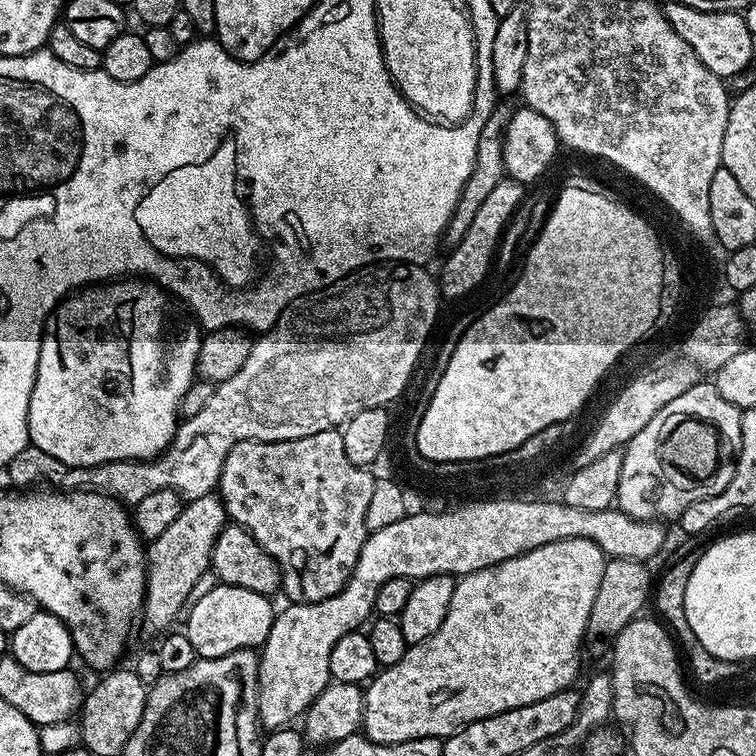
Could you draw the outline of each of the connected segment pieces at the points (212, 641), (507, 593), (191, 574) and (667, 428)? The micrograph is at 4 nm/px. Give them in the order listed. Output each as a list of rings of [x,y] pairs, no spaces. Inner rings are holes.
[[[218,582],[214,590],[210,590],[210,594],[206,594],[199,602],[194,602],[192,608],[187,609],[186,634],[190,638],[190,646],[194,646],[196,655],[200,658],[222,658],[222,654],[230,654],[243,648],[259,649],[272,629],[272,602],[269,597],[254,590]]]
[[[566,538],[566,539],[565,539],[565,540],[559,540],[559,541],[558,541],[558,542],[550,542],[550,543],[549,543],[549,544],[547,544],[547,545],[546,545],[546,546],[538,546],[538,547],[537,547],[537,548],[535,548],[535,549],[534,549],[534,550],[530,550],[530,551],[529,551],[529,552],[527,552],[527,553],[526,553],[526,554],[522,554],[522,555],[521,555],[521,556],[515,556],[515,557],[514,557],[514,558],[510,558],[510,559],[509,559],[509,560],[507,560],[507,561],[506,561],[506,562],[502,562],[502,563],[501,563],[501,564],[495,564],[495,565],[494,565],[494,566],[490,566],[490,567],[489,567],[489,568],[483,568],[483,569],[482,569],[482,570],[478,570],[478,571],[477,571],[477,572],[471,572],[471,573],[470,573],[470,575],[468,575],[468,576],[461,576],[461,577],[459,577],[459,579],[457,579],[457,580],[456,580],[456,589],[455,589],[455,590],[454,590],[454,598],[450,598],[450,610],[446,610],[446,618],[442,618],[442,626],[438,626],[438,630],[434,630],[434,634],[430,634],[430,638],[426,638],[426,639],[425,639],[425,640],[423,640],[423,641],[422,641],[422,643],[421,643],[421,644],[414,644],[414,645],[411,645],[411,646],[409,646],[409,647],[408,647],[408,649],[407,649],[407,650],[406,650],[406,654],[405,654],[405,655],[404,655],[404,657],[402,657],[402,659],[401,659],[401,660],[399,660],[399,661],[398,661],[398,662],[394,662],[394,666],[390,666],[390,667],[389,667],[389,668],[380,668],[380,669],[379,669],[379,671],[377,671],[377,673],[376,673],[376,675],[375,675],[375,676],[373,676],[373,677],[372,677],[372,679],[371,679],[371,680],[369,680],[369,681],[368,681],[368,683],[367,683],[367,685],[366,685],[366,687],[365,687],[365,688],[364,688],[364,722],[363,722],[363,725],[362,725],[362,732],[363,732],[363,735],[365,735],[365,736],[367,736],[367,737],[368,737],[368,739],[370,739],[370,740],[373,740],[373,741],[374,741],[374,742],[382,742],[382,743],[383,743],[383,744],[393,744],[393,743],[394,743],[394,742],[406,742],[406,741],[407,741],[407,740],[409,740],[409,739],[410,739],[410,738],[426,738],[426,737],[427,737],[427,736],[438,736],[438,737],[441,737],[441,738],[447,738],[447,737],[449,737],[449,736],[451,736],[451,735],[452,735],[452,733],[453,733],[453,732],[458,732],[458,731],[460,731],[460,729],[462,729],[462,728],[465,728],[465,726],[467,726],[467,725],[468,725],[468,724],[473,724],[473,723],[474,723],[474,722],[478,722],[478,721],[479,721],[479,720],[481,720],[481,719],[482,719],[482,718],[490,718],[490,717],[491,717],[491,716],[493,716],[493,715],[494,715],[494,714],[502,714],[502,713],[503,713],[503,712],[505,712],[505,711],[506,711],[506,710],[514,710],[514,709],[515,709],[515,708],[517,708],[517,707],[518,707],[518,706],[530,706],[530,702],[542,702],[542,698],[550,698],[550,694],[558,694],[558,693],[559,693],[559,692],[566,692],[566,691],[569,691],[569,689],[571,689],[571,688],[572,688],[572,687],[573,687],[573,685],[575,685],[575,684],[572,684],[572,683],[574,683],[574,682],[575,682],[575,680],[576,680],[576,675],[578,675],[578,674],[579,674],[579,672],[580,672],[580,648],[581,648],[581,652],[582,652],[582,645],[583,645],[583,644],[584,644],[584,643],[585,643],[585,640],[586,640],[586,633],[587,633],[587,630],[588,630],[588,619],[589,619],[589,618],[590,618],[590,606],[594,606],[594,594],[598,594],[598,582],[602,582],[602,570],[603,570],[603,569],[604,569],[604,561],[605,561],[605,559],[606,559],[606,557],[605,557],[605,555],[604,555],[604,551],[603,551],[603,550],[601,550],[601,549],[600,549],[600,547],[598,547],[598,546],[597,546],[597,545],[596,545],[596,544],[595,544],[595,543],[594,543],[594,542],[590,542],[590,541],[589,541],[589,540],[587,540],[587,539],[586,539],[586,538]]]
[[[219,495],[199,496],[197,500],[185,503],[182,514],[178,514],[169,528],[147,545],[142,624],[144,620],[150,631],[163,633],[171,629],[176,615],[185,611],[184,603],[194,582],[209,571],[214,542],[225,523],[224,503]]]
[[[701,382],[690,386],[686,394],[678,394],[674,402],[666,402],[650,422],[622,451],[622,474],[618,477],[618,494],[616,504],[621,512],[635,520],[654,520],[668,522],[668,519],[679,518],[690,506],[699,500],[722,494],[734,478],[736,460],[740,457],[742,426],[740,425],[741,409],[735,408],[722,394],[718,394],[715,383]]]

